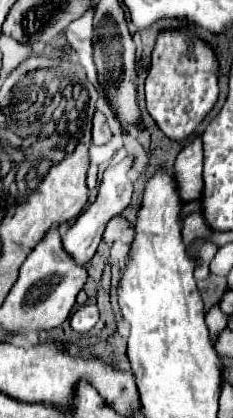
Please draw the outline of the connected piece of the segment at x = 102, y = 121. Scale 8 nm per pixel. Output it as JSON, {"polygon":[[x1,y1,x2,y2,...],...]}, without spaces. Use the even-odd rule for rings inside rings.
{"polygon":[[98,110,94,114,94,128,92,128,92,142,94,144,106,144,112,138,112,130,108,124,108,118]]}

